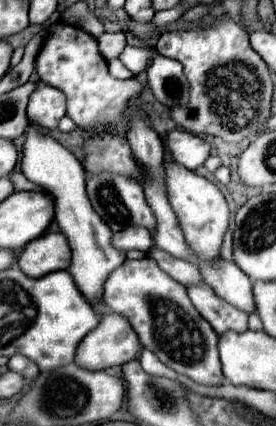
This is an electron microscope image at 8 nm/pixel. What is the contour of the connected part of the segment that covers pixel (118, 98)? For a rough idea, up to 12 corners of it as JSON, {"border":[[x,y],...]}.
{"border":[[49,24],[35,58],[81,128],[115,124],[137,80],[115,80],[91,34]]}

